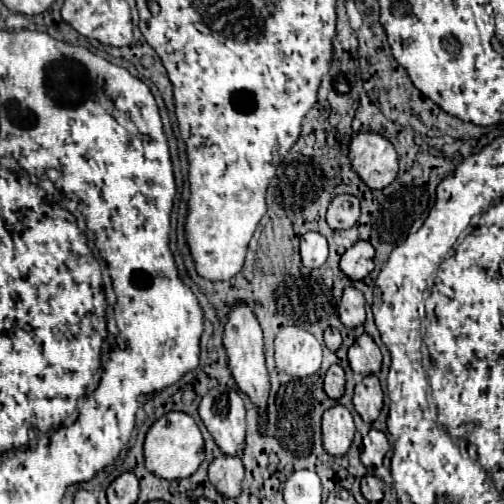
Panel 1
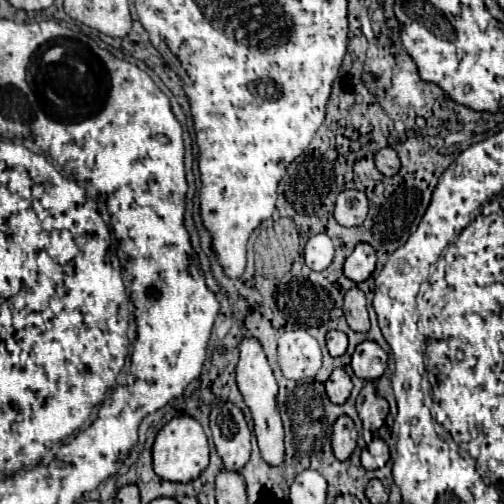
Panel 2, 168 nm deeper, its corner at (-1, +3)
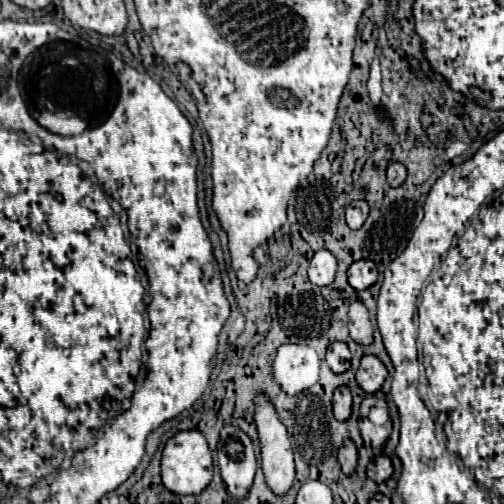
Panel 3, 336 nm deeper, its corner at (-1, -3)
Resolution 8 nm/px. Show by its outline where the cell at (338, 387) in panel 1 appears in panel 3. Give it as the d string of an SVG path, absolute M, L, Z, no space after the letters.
M338 387L334 391L334 417L338 421L348 421L350 413L352 413L352 395L348 391L348 387Z

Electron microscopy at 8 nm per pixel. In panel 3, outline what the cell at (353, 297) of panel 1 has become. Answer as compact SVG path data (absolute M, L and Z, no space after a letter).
M360 301L352 303L348 317L350 317L350 337L352 337L358 345L370 345L370 343L372 343L374 327L372 327L372 323L370 323L368 309L364 307L364 303L360 303Z

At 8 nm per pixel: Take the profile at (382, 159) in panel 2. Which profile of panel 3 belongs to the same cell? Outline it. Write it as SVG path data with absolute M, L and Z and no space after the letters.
M390 163L388 165L388 183L392 187L400 187L406 179L406 167L402 163Z

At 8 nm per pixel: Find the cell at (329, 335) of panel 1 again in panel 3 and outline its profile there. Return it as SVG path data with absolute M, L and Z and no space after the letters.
M332 343L326 353L326 363L334 373L344 373L350 367L352 353L346 343Z

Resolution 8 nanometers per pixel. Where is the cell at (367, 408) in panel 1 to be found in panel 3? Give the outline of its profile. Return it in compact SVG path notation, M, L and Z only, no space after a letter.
M366 395L366 399L362 401L362 407L360 407L360 431L362 431L362 437L364 437L366 445L370 445L374 453L380 453L380 449L386 445L386 441L392 433L392 425L376 427L368 421L368 411L374 405L384 405L384 401L376 399L374 395Z

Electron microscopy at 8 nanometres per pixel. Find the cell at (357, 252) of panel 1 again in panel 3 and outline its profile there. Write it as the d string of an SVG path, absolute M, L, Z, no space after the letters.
M356 261L348 269L348 283L356 291L368 289L370 285L374 285L376 277L378 277L378 271L376 271L376 265L372 261Z

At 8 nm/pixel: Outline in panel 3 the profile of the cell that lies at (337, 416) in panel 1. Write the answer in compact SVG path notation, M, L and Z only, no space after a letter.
M346 439L338 451L338 463L342 465L342 473L344 475L352 475L354 469L356 469L356 463L358 463L358 449L356 445Z

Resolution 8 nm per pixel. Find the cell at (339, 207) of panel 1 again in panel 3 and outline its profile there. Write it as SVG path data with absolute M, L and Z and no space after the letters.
M352 201L348 205L348 209L346 209L346 223L348 223L348 227L360 229L364 225L366 217L368 217L368 211L370 211L370 207L368 207L366 201Z

